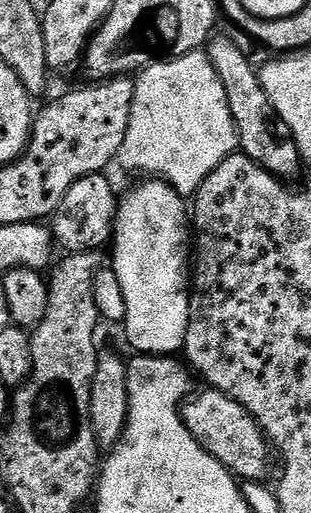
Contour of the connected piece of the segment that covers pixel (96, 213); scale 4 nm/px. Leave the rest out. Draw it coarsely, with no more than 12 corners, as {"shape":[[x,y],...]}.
{"shape":[[105,173],[79,179],[51,218],[66,254],[101,251],[119,193]]}

